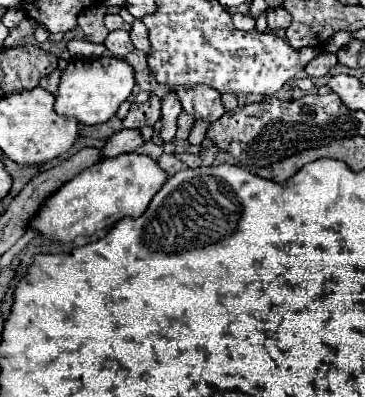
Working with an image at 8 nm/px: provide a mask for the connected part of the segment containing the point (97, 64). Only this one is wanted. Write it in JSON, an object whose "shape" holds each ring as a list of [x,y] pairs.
{"shape":[[[116,57],[74,59],[68,63],[66,71],[62,73],[54,111],[64,117],[74,117],[84,125],[106,123],[116,113],[120,103],[130,99],[132,87],[134,87],[134,69],[122,59],[116,59]]]}

